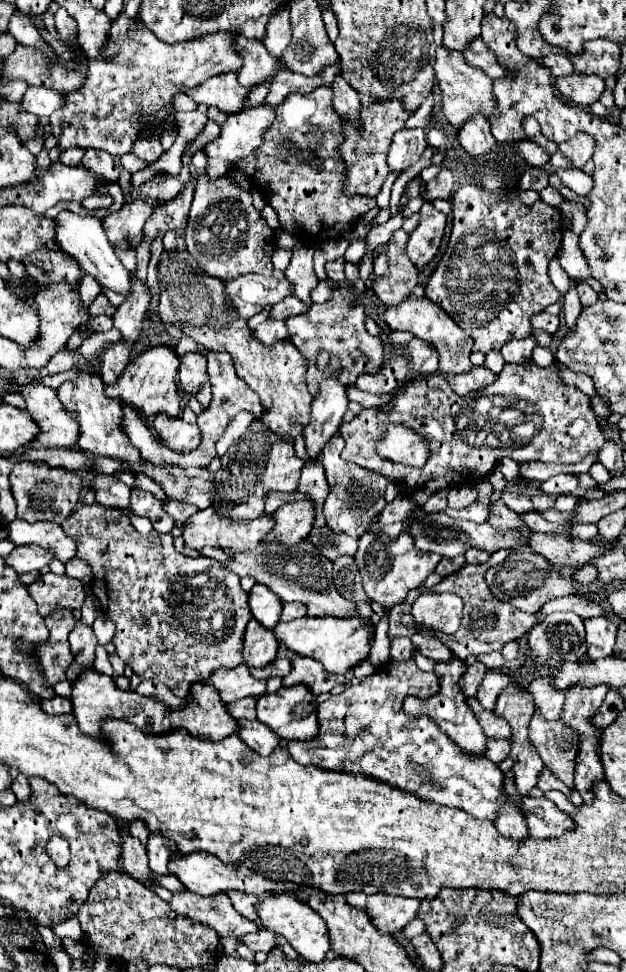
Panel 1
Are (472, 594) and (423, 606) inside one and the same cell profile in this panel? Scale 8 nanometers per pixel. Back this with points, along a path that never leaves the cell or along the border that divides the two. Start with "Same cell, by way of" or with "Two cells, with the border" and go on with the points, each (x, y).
Two cells, with the border (435, 589), (438, 593), (455, 593), (464, 602), (462, 624), (457, 632), (451, 635), (437, 633)

